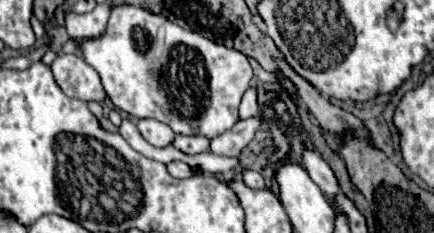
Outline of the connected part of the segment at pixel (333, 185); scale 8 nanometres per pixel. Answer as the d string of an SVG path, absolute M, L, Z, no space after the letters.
M302 144L302 166L306 168L306 172L310 174L310 178L316 182L316 186L324 192L326 200L330 202L332 208L336 208L334 198L336 194L340 194L340 186L338 180L332 172L332 168L328 166L328 162L320 156L320 152L316 152L314 148L308 148L306 144Z

